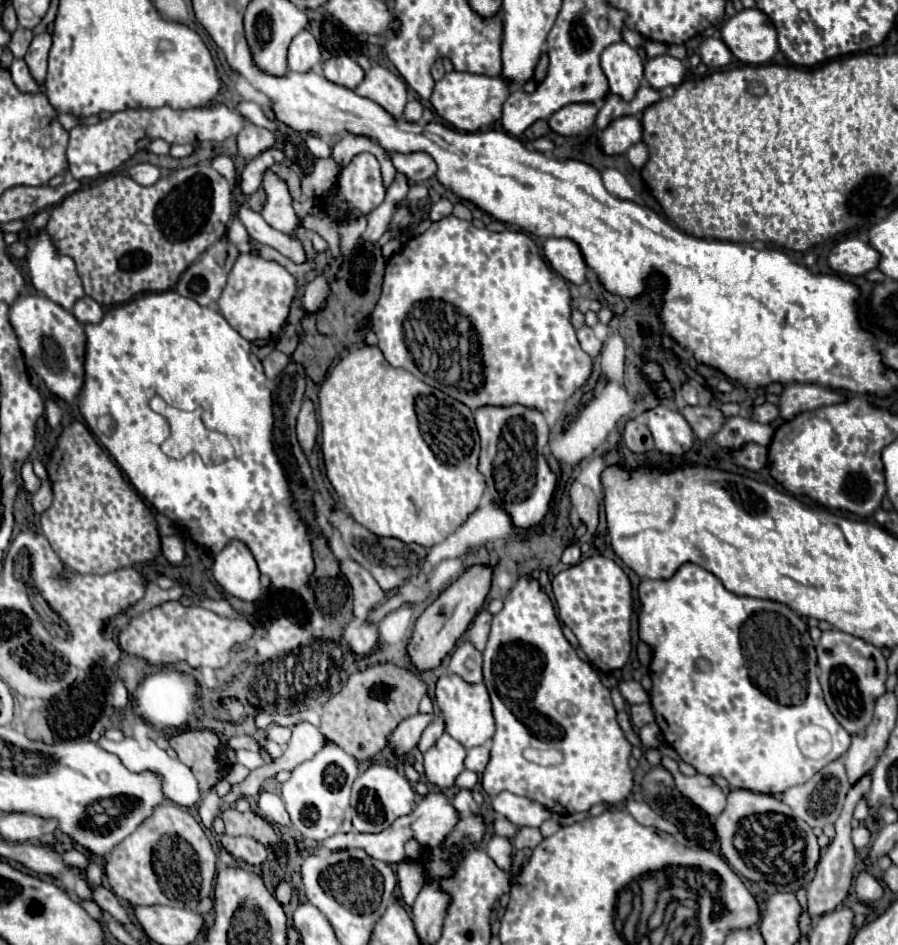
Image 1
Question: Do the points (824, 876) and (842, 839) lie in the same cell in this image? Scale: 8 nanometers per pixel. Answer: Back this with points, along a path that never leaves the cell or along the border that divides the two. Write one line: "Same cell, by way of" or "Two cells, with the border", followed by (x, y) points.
Same cell, by way of (835, 846)

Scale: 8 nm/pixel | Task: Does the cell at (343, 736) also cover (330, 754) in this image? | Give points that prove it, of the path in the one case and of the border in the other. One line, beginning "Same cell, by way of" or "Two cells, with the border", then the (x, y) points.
Two cells, with the border (327, 741), (336, 743), (347, 751), (349, 755), (354, 755), (355, 759), (358, 759), (362, 764)

